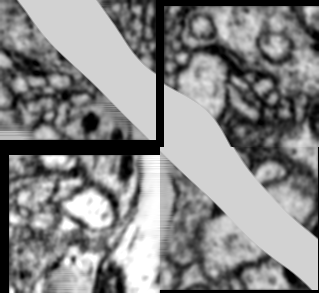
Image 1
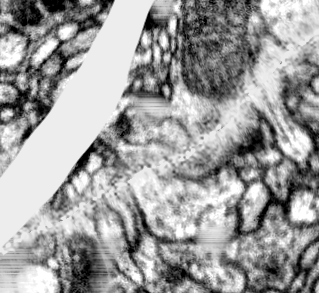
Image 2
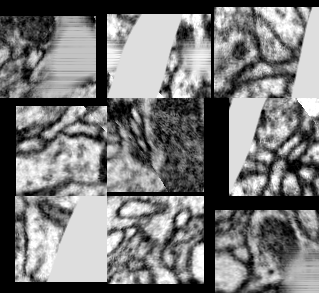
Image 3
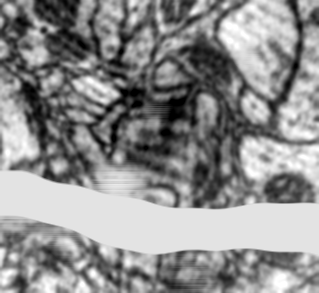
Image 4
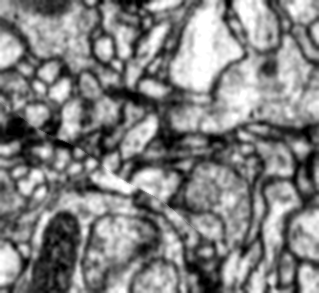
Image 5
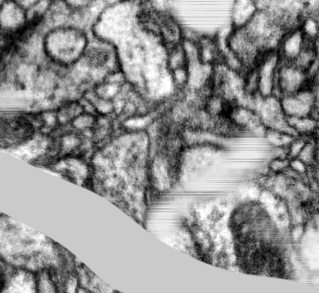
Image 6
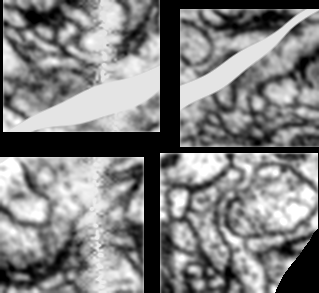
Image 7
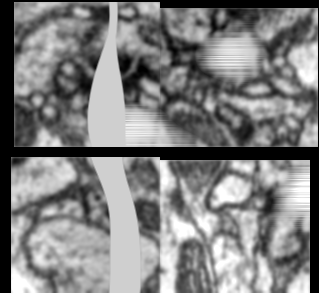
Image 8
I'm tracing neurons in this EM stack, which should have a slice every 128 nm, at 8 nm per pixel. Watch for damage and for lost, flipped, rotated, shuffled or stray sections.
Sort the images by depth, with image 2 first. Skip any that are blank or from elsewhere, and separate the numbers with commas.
2, 3, 7, 5, 6, 1, 8, 4

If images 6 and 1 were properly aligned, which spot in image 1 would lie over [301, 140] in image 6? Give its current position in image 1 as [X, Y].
[13, 189]

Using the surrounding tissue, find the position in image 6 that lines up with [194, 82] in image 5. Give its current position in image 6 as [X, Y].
[145, 54]

